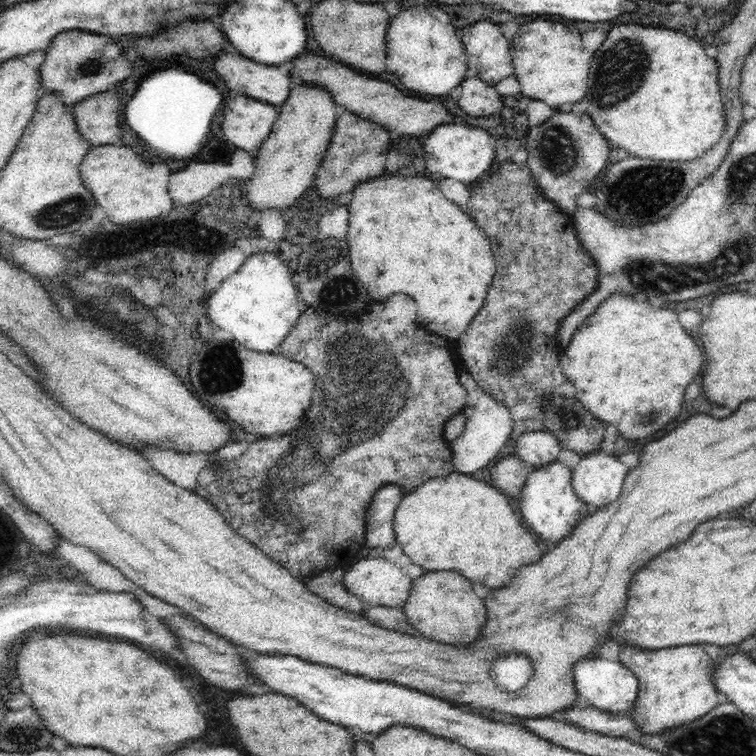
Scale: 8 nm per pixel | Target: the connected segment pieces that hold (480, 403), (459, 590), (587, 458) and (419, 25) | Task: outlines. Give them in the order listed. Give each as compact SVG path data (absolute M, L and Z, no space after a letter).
M456 356L454 362L457 364L458 378L467 390L466 406L462 409L466 422L462 434L448 443L452 453L453 472L472 475L477 470L486 468L498 456L498 452L511 438L514 421L510 417L509 407L498 402L495 398L491 398L489 392L482 390L471 378L470 373L464 368L460 356Z
M432 570L412 580L410 596L402 606L406 622L430 640L442 644L472 644L478 640L478 634L486 624L487 614L485 600L476 595L472 583L454 570Z
M596 449L581 456L579 463L575 466L571 483L574 492L590 507L600 509L604 505L611 504L619 497L623 480L630 469L625 463L616 459L615 453L606 454L601 449Z
M435 4L430 8L415 5L401 10L390 22L386 36L386 72L392 72L400 82L422 96L446 96L466 77L467 56L462 39L456 36L456 26L452 24L446 11Z

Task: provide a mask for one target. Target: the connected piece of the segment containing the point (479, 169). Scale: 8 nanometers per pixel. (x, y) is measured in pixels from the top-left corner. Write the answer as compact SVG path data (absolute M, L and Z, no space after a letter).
M441 124L424 137L423 159L428 172L434 176L452 178L468 184L480 178L494 162L496 149L492 136L482 128L472 128L466 124Z

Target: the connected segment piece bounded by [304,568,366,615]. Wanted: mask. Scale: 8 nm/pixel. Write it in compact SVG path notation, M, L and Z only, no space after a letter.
M326 568L312 576L306 576L304 584L310 592L327 600L330 604L346 609L348 612L363 615L366 604L347 590L342 582L344 572L343 568Z

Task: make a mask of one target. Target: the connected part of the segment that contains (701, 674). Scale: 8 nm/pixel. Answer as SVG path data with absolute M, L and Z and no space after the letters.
M626 643L621 645L619 662L638 677L638 699L629 715L644 735L662 736L662 732L666 734L672 728L678 728L682 724L702 718L720 703L718 689L714 687L712 678L710 678L710 664L714 664L714 660L704 652L704 648L699 644L646 651L638 650L638 647L632 647Z

